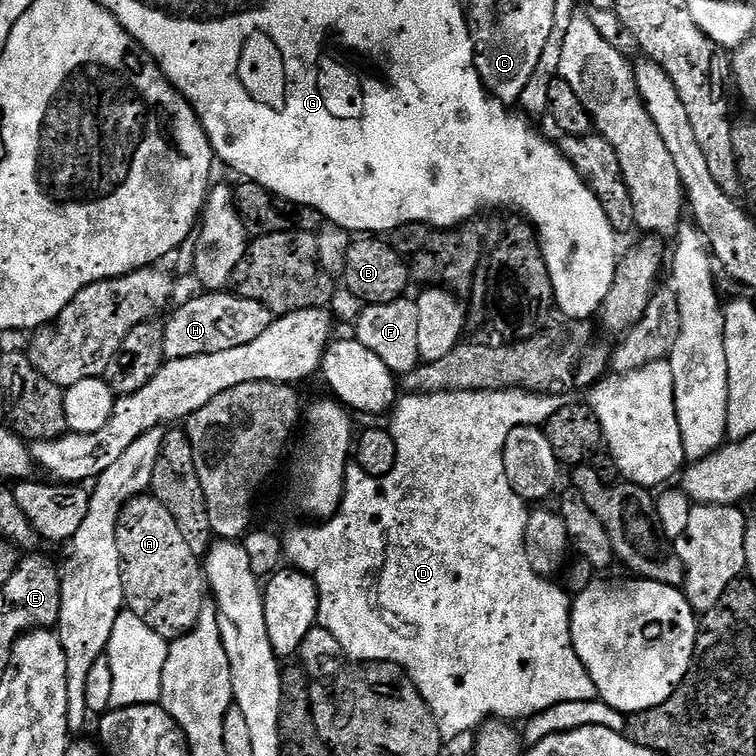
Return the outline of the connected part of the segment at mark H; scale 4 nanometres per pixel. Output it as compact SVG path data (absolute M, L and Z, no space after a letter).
M212 294L201 296L184 304L172 317L164 330L164 359L186 360L195 356L210 356L246 346L268 329L270 323L269 309L255 300L237 298L235 295Z

